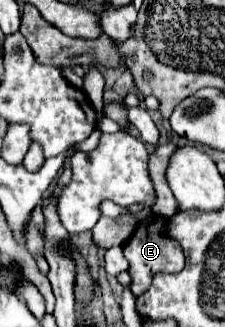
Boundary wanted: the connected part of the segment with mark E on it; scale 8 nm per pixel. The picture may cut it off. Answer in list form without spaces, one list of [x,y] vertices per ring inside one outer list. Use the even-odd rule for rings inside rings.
[[[148,215],[144,221],[140,221],[132,233],[132,237],[126,241],[124,245],[124,255],[130,263],[130,277],[132,283],[128,285],[132,295],[138,297],[142,293],[146,293],[146,289],[152,283],[152,277],[156,273],[178,273],[184,267],[184,253],[182,247],[178,245],[176,239],[168,237],[166,233],[166,219],[160,215]]]

